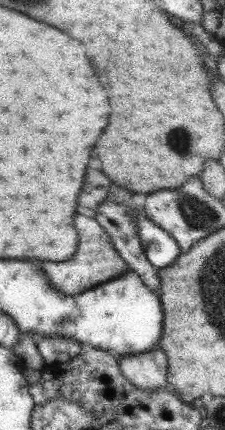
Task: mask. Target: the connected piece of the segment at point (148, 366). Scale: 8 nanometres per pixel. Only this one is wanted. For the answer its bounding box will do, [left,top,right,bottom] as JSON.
[118,348,170,389]

